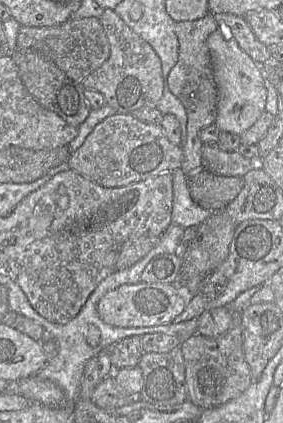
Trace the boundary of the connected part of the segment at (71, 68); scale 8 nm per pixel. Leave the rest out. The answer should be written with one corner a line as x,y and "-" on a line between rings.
99,18
68,20
51,27
20,26
16,49
35,50
50,59
68,78
82,81
102,66
110,56
110,45

